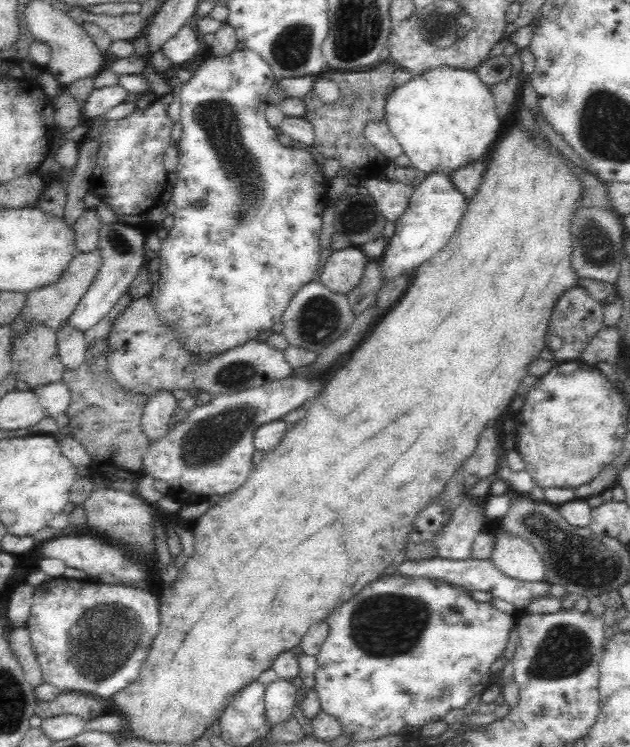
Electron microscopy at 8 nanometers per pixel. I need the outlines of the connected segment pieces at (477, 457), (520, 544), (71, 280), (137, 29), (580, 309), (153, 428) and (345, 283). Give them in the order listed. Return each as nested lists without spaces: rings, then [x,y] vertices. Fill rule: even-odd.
[[[491,423],[482,432],[476,452],[465,460],[462,469],[477,476],[478,480],[486,480],[496,470],[499,448],[500,438]]]
[[[502,529],[494,535],[494,548],[489,558],[508,578],[522,582],[545,580],[545,564],[540,553],[530,543]]]
[[[100,249],[90,252],[75,251],[72,264],[68,266],[68,270],[62,274],[62,278],[56,284],[50,284],[51,286],[38,288],[28,293],[23,310],[11,323],[11,337],[17,337],[22,331],[25,331],[27,324],[34,319],[38,323],[50,325],[50,328],[57,331],[62,328],[64,319],[72,314],[79,301],[86,295],[90,284],[94,282],[94,278],[100,272],[100,268],[102,268],[102,251]]]
[[[84,11],[67,12],[74,21],[82,24],[90,21],[106,31],[113,41],[132,41],[145,33],[148,21],[140,17],[140,13],[126,13],[121,16],[90,15]]]
[[[582,286],[568,290],[554,306],[548,326],[547,346],[557,362],[580,360],[584,348],[603,328],[602,315],[606,313],[601,302],[595,300]]]
[[[165,390],[152,396],[144,406],[141,418],[142,433],[149,444],[162,441],[170,431],[170,417],[176,412],[178,403]]]
[[[360,246],[334,251],[324,262],[319,281],[332,292],[347,295],[358,286],[366,260]]]

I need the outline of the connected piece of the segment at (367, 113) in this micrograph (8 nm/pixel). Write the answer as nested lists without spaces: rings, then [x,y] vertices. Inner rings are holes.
[[[390,60],[381,61],[372,68],[358,72],[338,71],[335,73],[334,81],[338,85],[340,96],[338,100],[325,103],[314,92],[306,94],[302,100],[306,103],[306,114],[304,118],[313,126],[314,140],[311,148],[325,158],[335,158],[340,161],[342,169],[350,172],[366,170],[360,176],[381,176],[382,170],[390,162],[384,157],[374,145],[364,136],[363,128],[370,119],[385,116],[386,96],[396,87],[394,84],[394,71],[397,66]],[[361,91],[363,97],[356,102],[355,93]]]

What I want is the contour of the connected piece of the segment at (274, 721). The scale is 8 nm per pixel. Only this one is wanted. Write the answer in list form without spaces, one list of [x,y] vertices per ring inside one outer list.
[[[283,679],[265,686],[264,717],[270,729],[290,720],[296,704],[296,690],[289,680]]]

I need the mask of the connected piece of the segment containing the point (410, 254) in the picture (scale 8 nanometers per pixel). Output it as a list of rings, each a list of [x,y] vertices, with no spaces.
[[[442,173],[427,175],[413,191],[408,208],[395,222],[394,235],[387,239],[387,245],[378,259],[383,283],[412,273],[415,268],[434,258],[452,239],[464,216],[466,206],[468,202],[450,183],[449,175]]]

